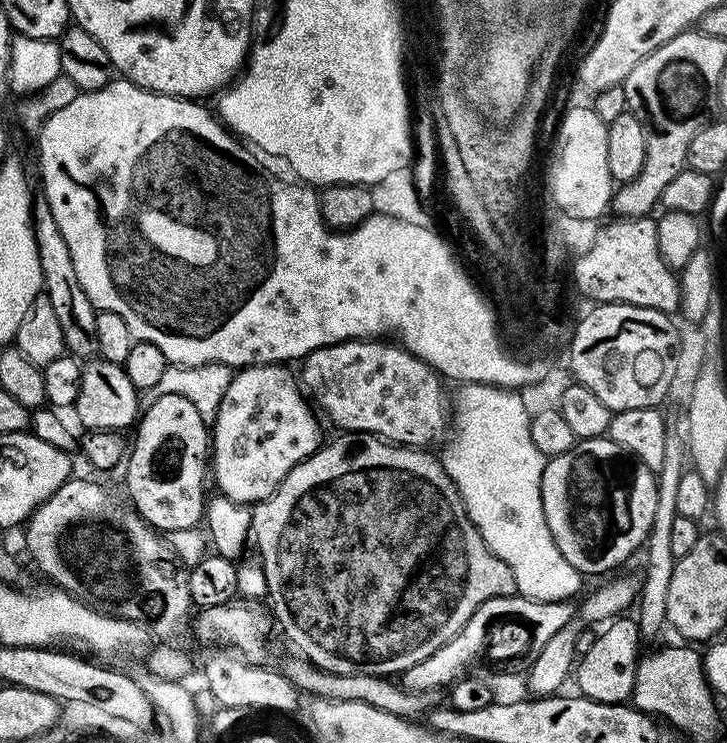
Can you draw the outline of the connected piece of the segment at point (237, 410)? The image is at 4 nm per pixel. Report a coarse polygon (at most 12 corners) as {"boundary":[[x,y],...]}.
{"boundary":[[284,364],[233,375],[210,424],[219,495],[255,506],[322,447]]}

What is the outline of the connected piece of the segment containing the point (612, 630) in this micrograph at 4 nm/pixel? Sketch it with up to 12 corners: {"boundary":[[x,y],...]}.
{"boundary":[[617,618],[579,657],[579,695],[623,704],[631,697],[642,637]]}

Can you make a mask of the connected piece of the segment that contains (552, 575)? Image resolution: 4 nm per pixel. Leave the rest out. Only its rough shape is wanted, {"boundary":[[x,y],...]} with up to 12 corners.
{"boundary":[[468,384],[438,459],[526,599],[582,573],[546,526],[519,391]]}

